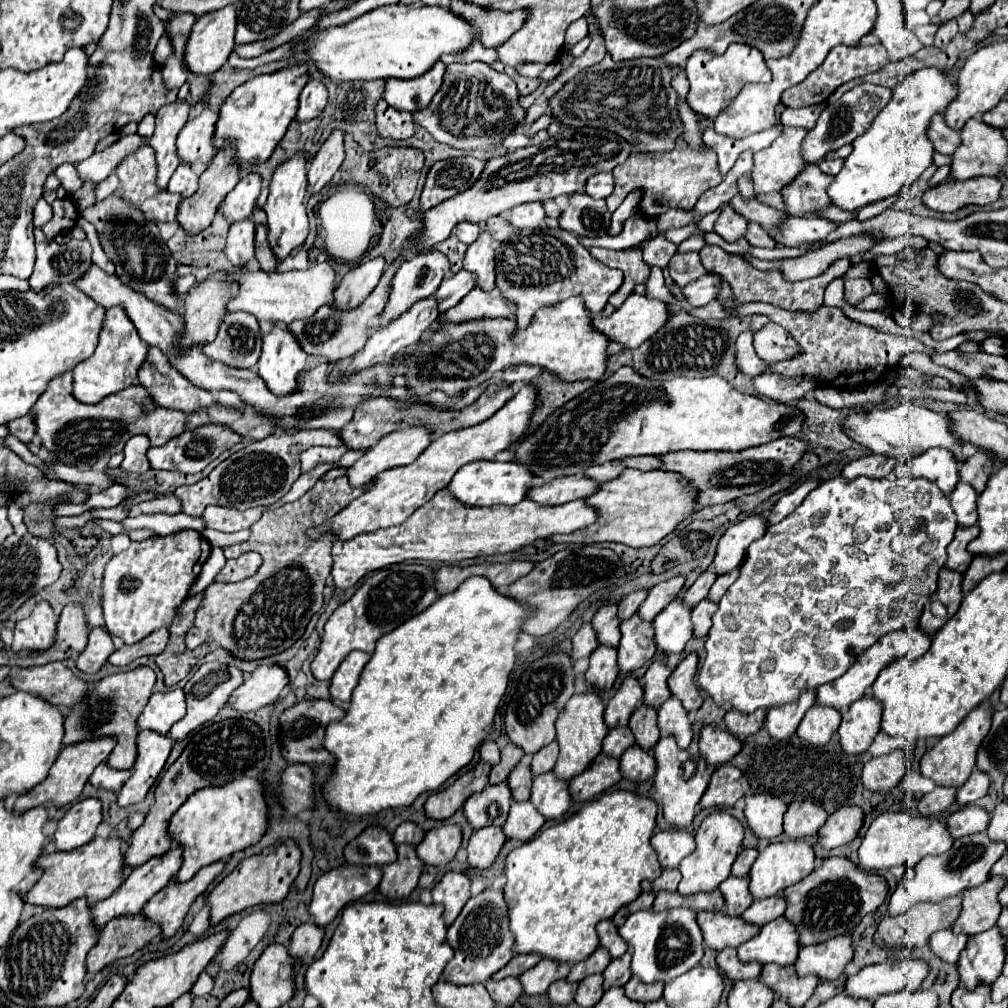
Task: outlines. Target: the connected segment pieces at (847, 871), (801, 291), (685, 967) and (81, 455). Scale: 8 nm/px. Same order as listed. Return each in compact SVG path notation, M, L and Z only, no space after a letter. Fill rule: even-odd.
M843 857L825 859L803 881L783 891L783 899L787 901L785 917L787 921L795 925L801 947L817 945L837 935L851 933L865 915L873 913L885 901L885 897L887 897L885 877L875 875L875 873L869 875L857 869L849 859L843 859Z
M705 245L699 251L699 255L701 255L701 263L703 263L703 267L707 271L719 273L731 285L735 303L763 301L763 303L771 303L771 305L777 305L777 307L789 309L789 311L813 311L819 305L823 305L823 291L825 291L825 287L831 281L846 273L851 264L850 258L841 258L830 265L825 273L821 273L817 277L811 277L811 279L805 279L805 281L797 281L797 283L789 283L789 281L783 279L783 275L779 271L759 271L747 259L743 259L741 255L727 253L721 247L717 247L717 245Z
M679 907L663 913L637 911L627 917L625 925L619 929L619 935L625 939L633 955L631 973L643 983L669 983L671 979L693 969L703 957L703 935L691 909Z
M71 373L55 377L55 381L51 381L51 385L47 387L47 393L43 393L43 397L39 397L37 405L31 409L31 415L35 419L35 433L41 445L59 463L65 465L83 463L87 467L97 465L105 467L111 455L123 451L127 439L131 439L133 435L147 435L153 447L161 447L169 439L181 435L187 429L185 411L157 405L147 393L147 389L139 383L125 389L123 393L113 393L111 397L105 397L105 401L99 405L85 405L77 401L71 389L73 389ZM63 447L65 451L59 451Z

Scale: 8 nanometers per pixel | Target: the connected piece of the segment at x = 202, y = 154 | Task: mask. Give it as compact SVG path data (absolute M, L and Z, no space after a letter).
M205 107L197 117L189 119L177 137L177 151L181 161L189 163L209 163L217 149L213 145L215 125L219 121L219 111Z

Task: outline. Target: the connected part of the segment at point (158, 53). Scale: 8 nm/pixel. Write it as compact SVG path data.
M161 37L155 49L155 63L165 63L165 59L171 55L171 43L167 41L167 37Z

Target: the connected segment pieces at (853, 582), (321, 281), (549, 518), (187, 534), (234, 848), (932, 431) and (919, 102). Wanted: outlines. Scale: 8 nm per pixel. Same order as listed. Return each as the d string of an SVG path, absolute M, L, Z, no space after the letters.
M889 475L885 479L859 477L855 481L845 481L843 477L835 477L819 483L819 487L813 489L787 519L783 519L777 525L771 525L765 537L755 541L749 547L747 557L739 567L737 581L727 589L727 593L719 601L719 609L713 615L713 625L705 641L705 651L707 651L705 667L701 665L701 671L697 675L699 689L715 705L725 709L737 709L739 713L749 715L757 709L771 709L771 707L793 703L799 699L803 691L813 691L825 683L835 681L837 677L847 673L847 669L859 659L859 655L865 649L869 649L875 641L879 641L883 635L905 629L907 623L915 623L915 627L919 625L923 607L931 601L937 589L937 575L945 565L945 549L953 541L955 529L957 529L955 513L951 513L949 495L945 495L935 483L927 479L917 479L917 477L897 479L895 475Z
M329 261L313 263L305 271L257 271L257 273L237 273L241 283L239 293L229 301L227 311L245 311L255 315L259 321L285 323L289 325L295 319L307 319L315 315L321 305L333 303L335 293L335 269Z
M443 487L435 497L419 507L405 523L397 527L379 529L373 533L361 533L343 543L341 553L333 555L333 581L339 589L351 589L361 577L371 571L403 563L407 559L425 561L463 561L477 555L497 555L517 551L531 545L537 539L547 539L557 533L573 533L589 527L599 517L597 509L589 507L585 499L575 499L563 505L537 505L525 499L513 507L471 507L457 501L449 487Z
M187 529L165 537L153 535L141 543L131 543L129 549L115 555L103 575L103 617L107 631L131 645L161 627L171 627L209 553L211 543L199 531Z
M241 777L221 787L195 791L173 815L169 831L183 845L183 867L177 881L189 881L201 867L227 859L233 853L255 845L267 831L269 805L265 799L265 779Z
M899 403L891 409L873 409L871 413L851 413L845 421L845 431L847 431L847 435L851 435L851 439L869 447L873 453L881 453L887 457L907 455L913 459L931 447L941 447L941 449L951 451L957 461L967 459L961 453L963 443L961 443L959 435L955 435L953 425L947 419L947 415L935 413L935 411L915 405L915 403Z
M925 67L911 73L893 89L893 99L877 115L863 137L853 143L853 153L845 159L845 167L829 185L829 197L837 207L859 209L873 201L891 197L903 187L913 183L929 165L933 165L933 143L927 137L931 119L943 113L949 103L959 95L955 81L947 77L945 71Z

